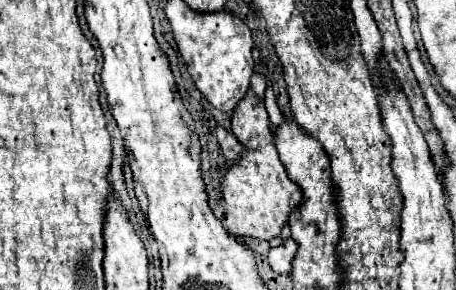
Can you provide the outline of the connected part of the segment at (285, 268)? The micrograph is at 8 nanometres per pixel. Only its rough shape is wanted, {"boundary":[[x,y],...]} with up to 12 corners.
{"boundary":[[283,240],[269,250],[269,266],[289,274],[297,242]]}

